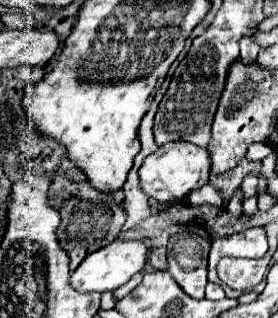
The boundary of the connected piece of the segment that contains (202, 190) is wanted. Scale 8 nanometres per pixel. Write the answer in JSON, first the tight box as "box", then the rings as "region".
{"box":[189,183,223,207],"region":[[[207,183],[207,187],[199,187],[199,191],[193,191],[189,195],[189,203],[195,207],[201,203],[207,203],[211,207],[223,207],[223,197],[219,195],[219,191],[215,191],[215,187],[211,187],[211,183]]]}

